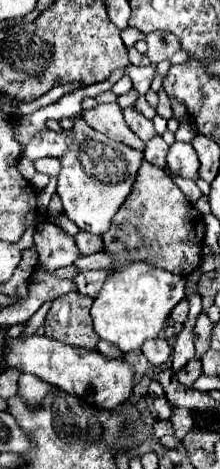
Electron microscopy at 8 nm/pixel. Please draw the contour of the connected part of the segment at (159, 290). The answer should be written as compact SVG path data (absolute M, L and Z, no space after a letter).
M132 263L122 271L108 275L104 287L92 305L94 331L100 339L114 343L122 353L136 351L146 339L156 339L164 329L164 323L172 307L184 299L184 279L170 271L152 267L148 263Z

